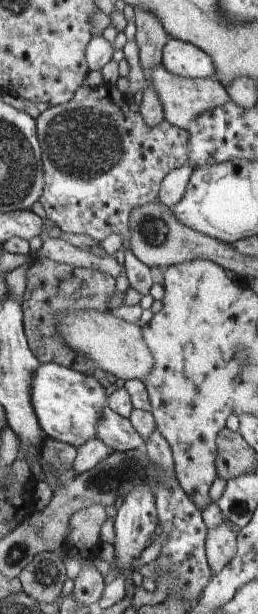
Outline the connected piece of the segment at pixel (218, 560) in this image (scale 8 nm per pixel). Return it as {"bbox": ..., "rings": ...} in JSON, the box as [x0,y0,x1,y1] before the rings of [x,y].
{"bbox":[205,521,237,573],"rings":[[[228,521],[210,528],[209,537],[205,541],[205,550],[209,554],[210,565],[215,573],[219,573],[236,555],[237,529]]]}

